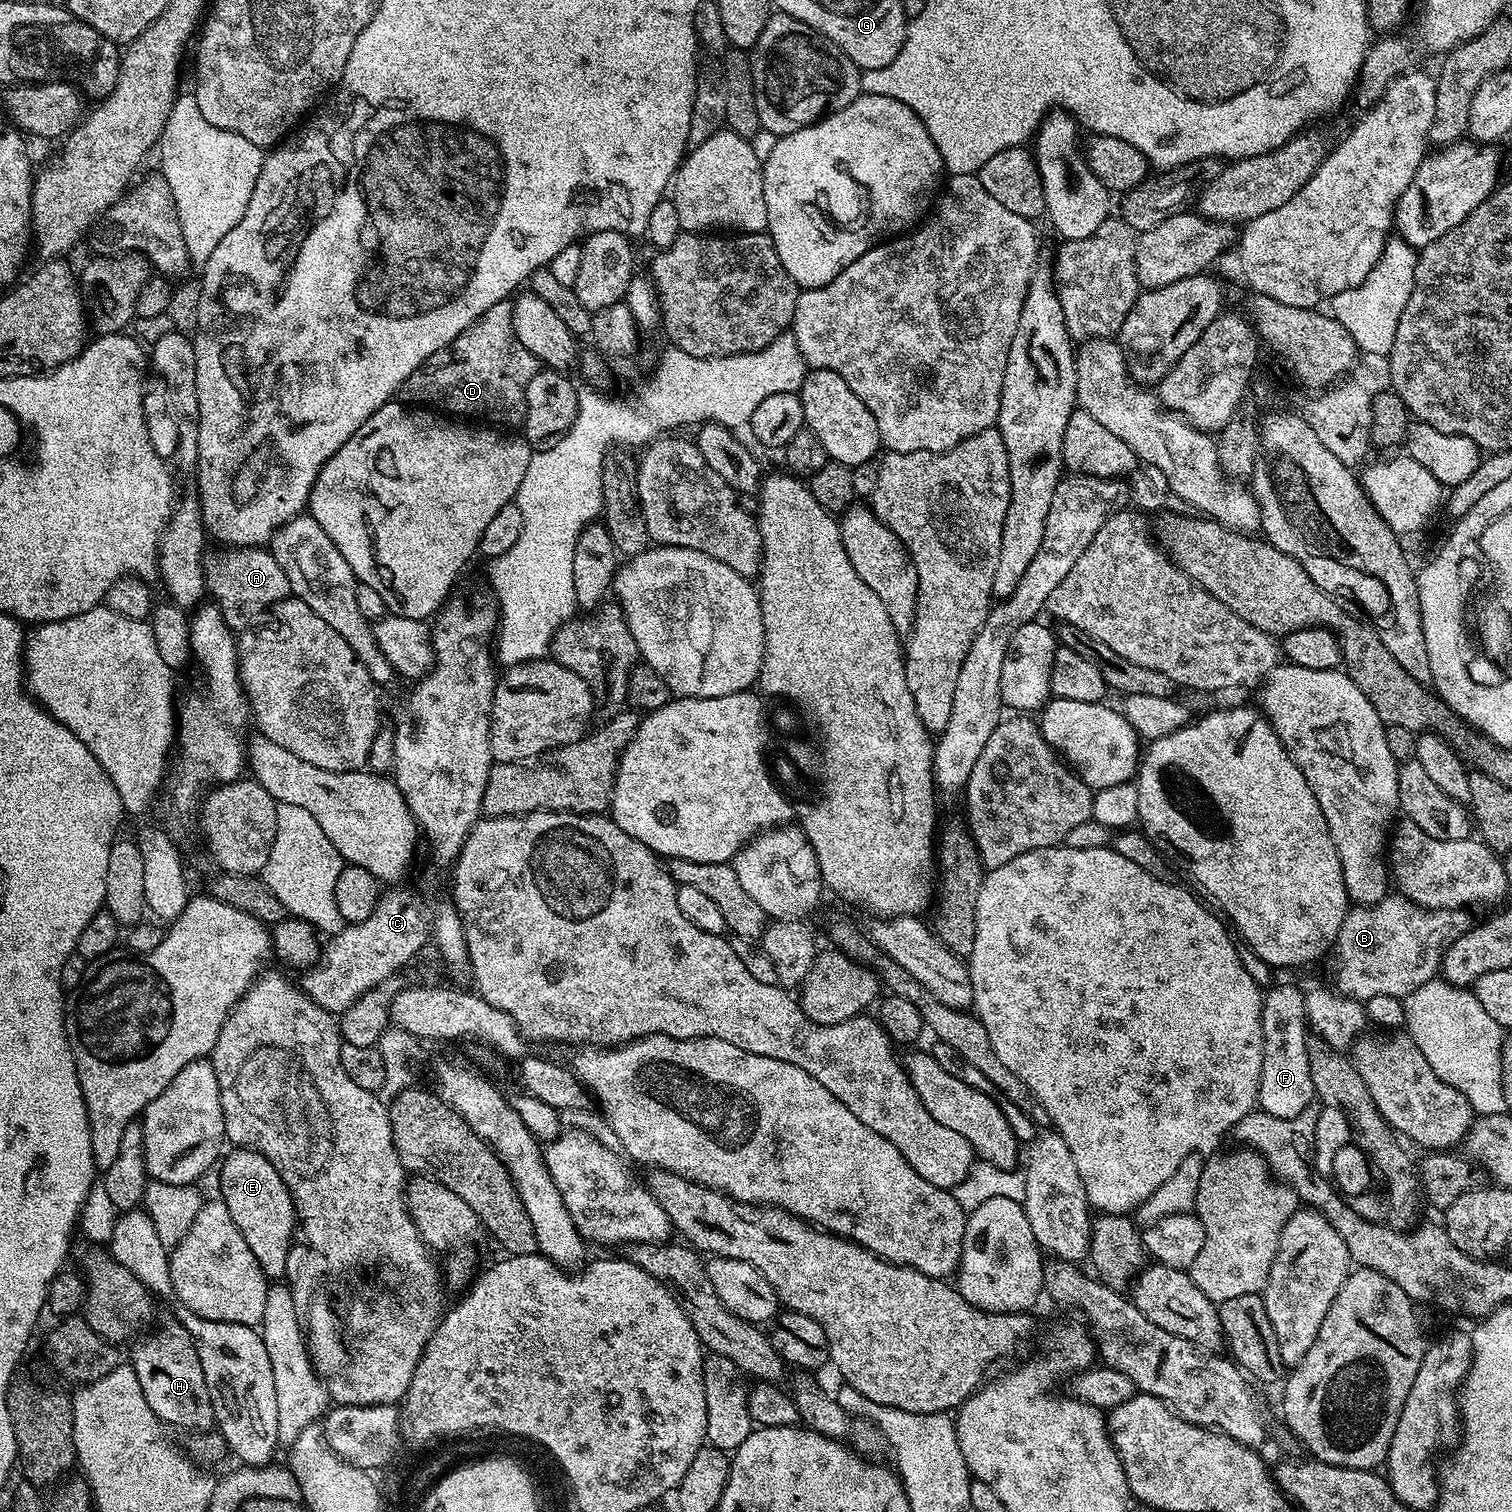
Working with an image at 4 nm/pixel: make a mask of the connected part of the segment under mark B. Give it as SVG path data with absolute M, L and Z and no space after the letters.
M1399 894L1383 896L1376 904L1349 907L1334 949L1335 991L1361 1002L1378 994L1409 996L1418 986L1437 979L1446 950L1469 930L1468 916L1458 908L1424 908Z

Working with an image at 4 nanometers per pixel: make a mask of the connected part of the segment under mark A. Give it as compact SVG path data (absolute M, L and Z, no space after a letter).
M259 547L228 548L221 552L224 553L214 557L212 564L210 560L207 565L206 588L228 628L247 629L248 623L258 619L267 608L268 611L275 609L279 600L288 599L292 587L271 551Z

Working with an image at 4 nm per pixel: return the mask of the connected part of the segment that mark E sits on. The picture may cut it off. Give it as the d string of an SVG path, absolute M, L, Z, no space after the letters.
M236 1148L223 1157L220 1168L219 1199L224 1201L226 1210L230 1210L230 1218L234 1218L234 1226L242 1230L246 1238L246 1246L254 1253L254 1258L262 1266L269 1278L284 1276L287 1254L294 1244L298 1232L296 1207L292 1201L286 1182L274 1170L274 1166L252 1148Z

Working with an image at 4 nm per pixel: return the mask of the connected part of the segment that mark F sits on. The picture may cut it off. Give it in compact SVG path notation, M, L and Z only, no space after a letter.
M1273 983L1262 999L1262 1078L1260 1079L1259 1111L1274 1118L1294 1118L1302 1110L1313 1107L1316 1091L1310 1082L1308 1042L1310 1029L1304 1012L1305 989L1292 984Z

